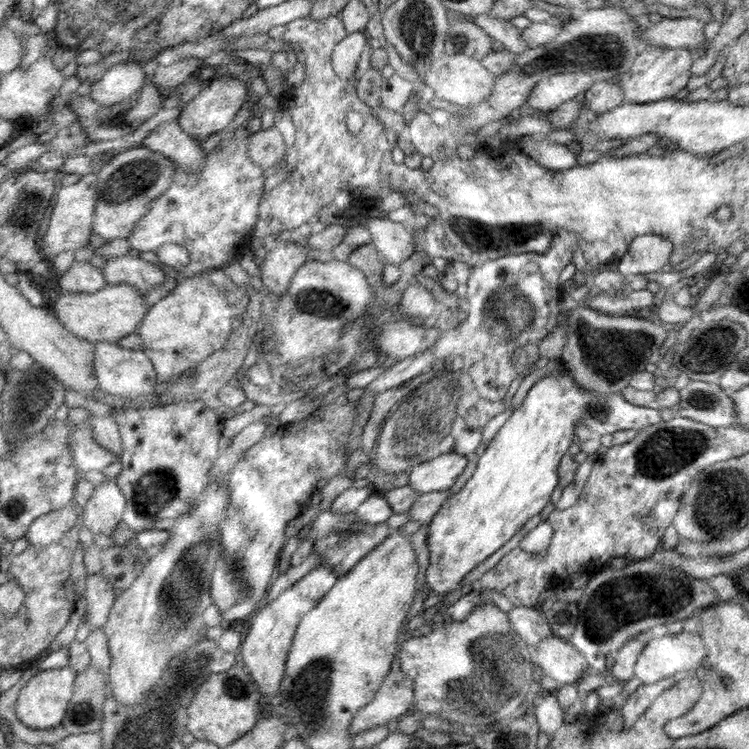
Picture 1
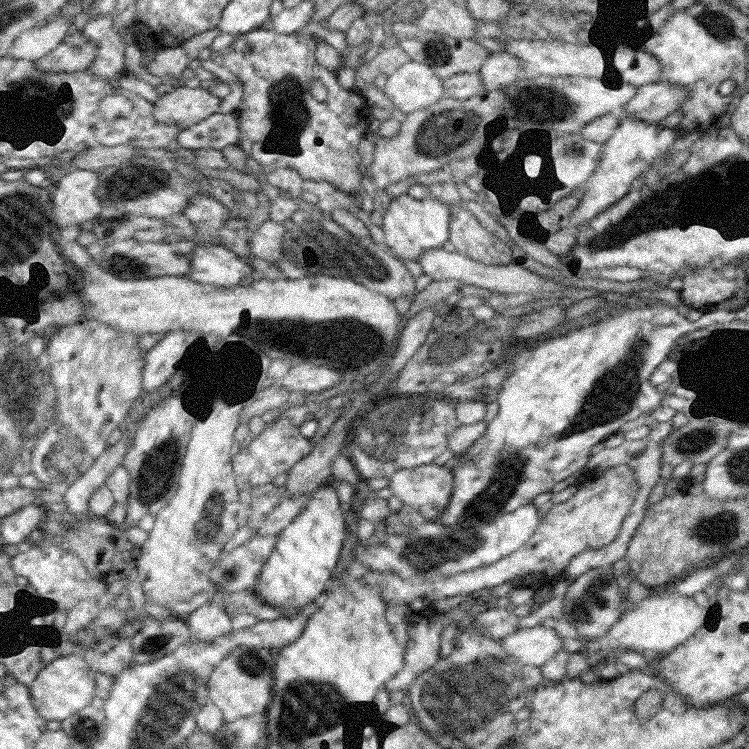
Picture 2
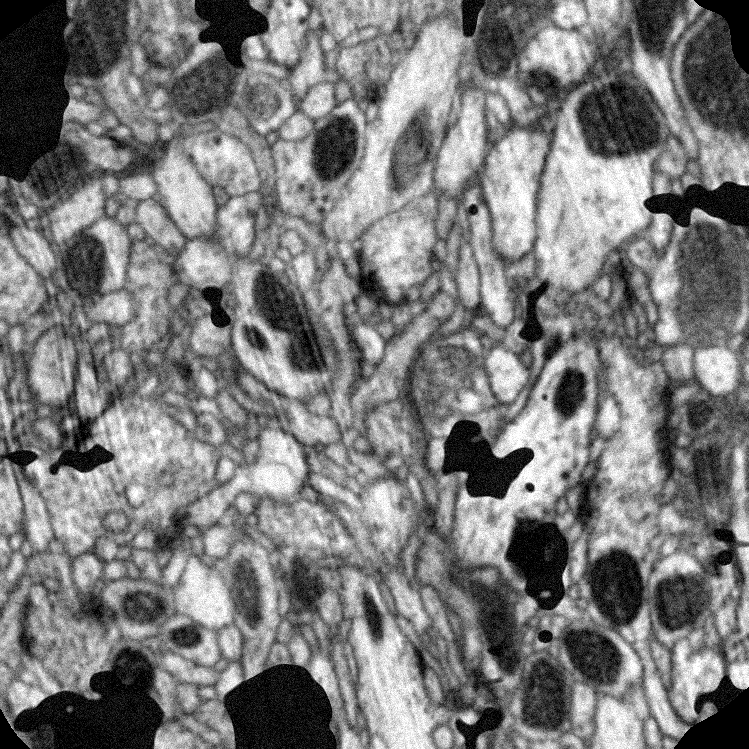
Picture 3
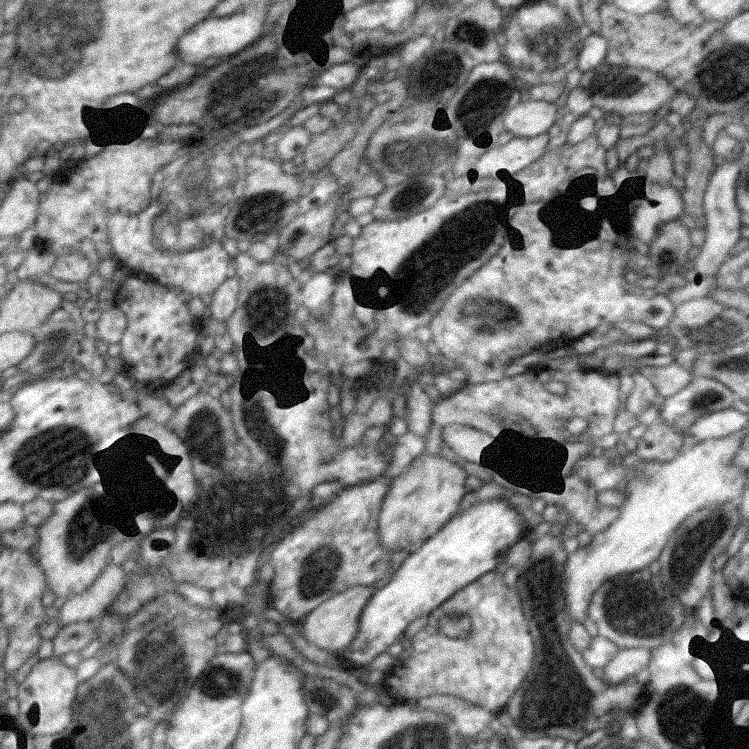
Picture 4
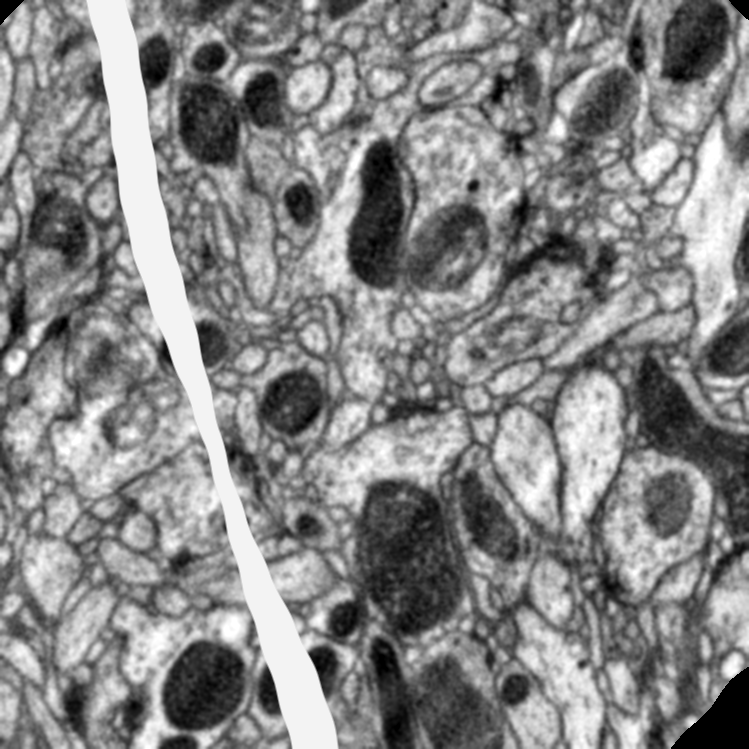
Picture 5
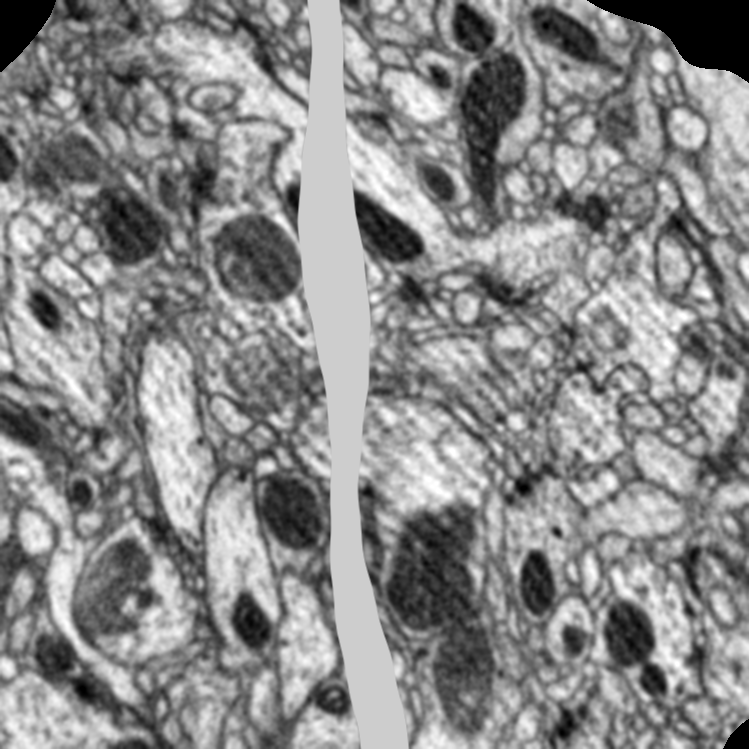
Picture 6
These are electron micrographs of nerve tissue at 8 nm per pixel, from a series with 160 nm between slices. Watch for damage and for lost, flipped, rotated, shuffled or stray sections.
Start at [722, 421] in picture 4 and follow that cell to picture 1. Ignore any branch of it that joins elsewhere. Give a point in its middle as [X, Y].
[516, 474]

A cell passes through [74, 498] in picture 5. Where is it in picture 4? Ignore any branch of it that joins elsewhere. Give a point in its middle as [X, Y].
[75, 268]

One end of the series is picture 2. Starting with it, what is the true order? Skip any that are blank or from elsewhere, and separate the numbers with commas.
2, 3, 1, 6, 5, 4

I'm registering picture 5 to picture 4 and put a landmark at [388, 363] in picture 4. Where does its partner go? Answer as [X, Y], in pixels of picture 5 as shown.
[410, 353]

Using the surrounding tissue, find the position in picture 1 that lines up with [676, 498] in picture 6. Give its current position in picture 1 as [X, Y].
[55, 342]

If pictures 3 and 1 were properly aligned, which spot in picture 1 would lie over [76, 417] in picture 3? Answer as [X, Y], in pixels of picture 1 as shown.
[267, 86]

